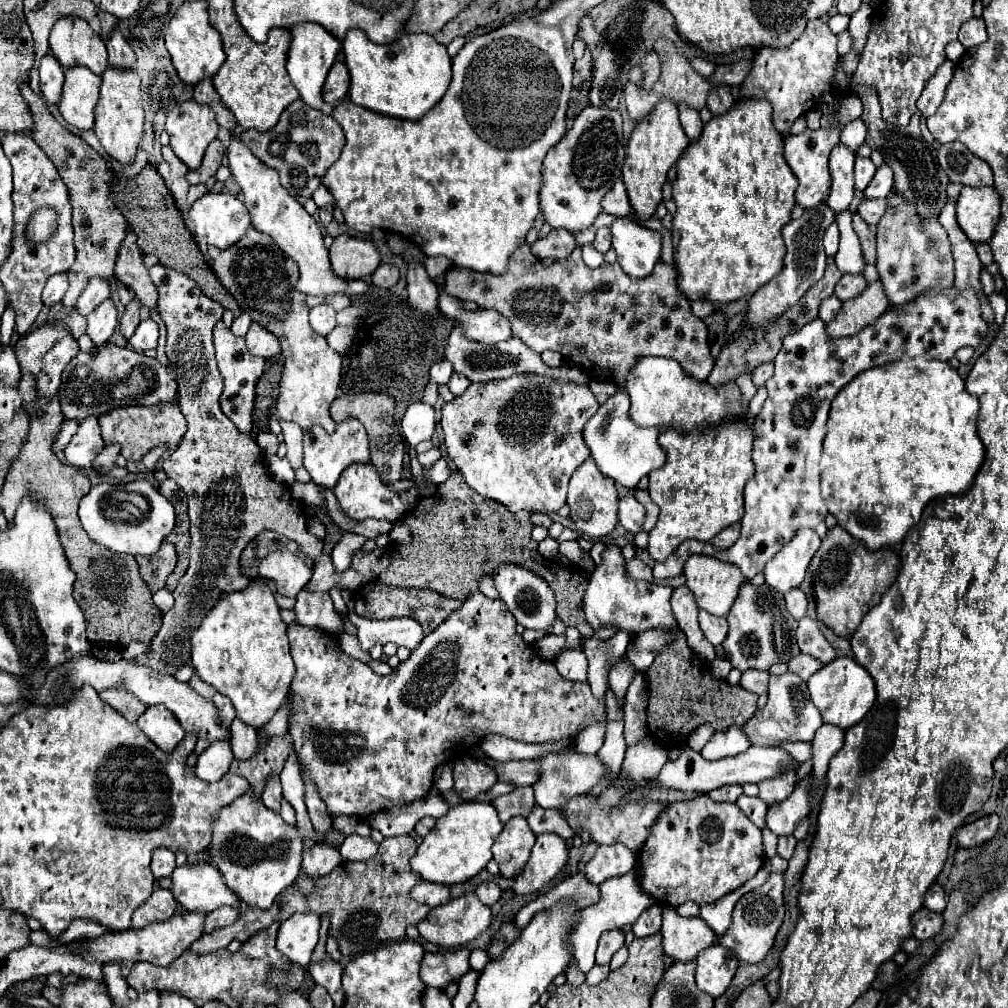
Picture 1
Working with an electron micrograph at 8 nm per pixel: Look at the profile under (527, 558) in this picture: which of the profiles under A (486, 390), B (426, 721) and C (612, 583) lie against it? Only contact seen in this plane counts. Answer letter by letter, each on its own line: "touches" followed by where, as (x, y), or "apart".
A: touches (490, 497)
B: touches (469, 594)
C: touches (581, 606)

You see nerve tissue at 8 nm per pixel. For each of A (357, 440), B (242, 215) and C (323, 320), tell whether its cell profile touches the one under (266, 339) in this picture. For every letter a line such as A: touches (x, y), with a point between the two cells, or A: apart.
A: apart
B: apart
C: apart

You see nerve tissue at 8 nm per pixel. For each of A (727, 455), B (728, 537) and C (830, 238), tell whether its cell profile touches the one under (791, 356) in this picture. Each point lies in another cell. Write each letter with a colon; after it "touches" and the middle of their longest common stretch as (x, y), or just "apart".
A: touches (751, 478)
B: touches (731, 544)
C: apart

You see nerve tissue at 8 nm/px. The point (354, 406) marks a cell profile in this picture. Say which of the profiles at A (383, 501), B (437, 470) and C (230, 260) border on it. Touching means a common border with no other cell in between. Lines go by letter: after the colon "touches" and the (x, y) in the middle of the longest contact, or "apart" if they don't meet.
A: touches (379, 474)
B: apart
C: touches (330, 407)

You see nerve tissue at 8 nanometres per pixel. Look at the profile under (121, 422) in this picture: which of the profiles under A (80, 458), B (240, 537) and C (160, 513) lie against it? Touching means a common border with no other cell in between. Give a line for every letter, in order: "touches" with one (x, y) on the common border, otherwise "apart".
A: touches (100, 432)
B: touches (186, 423)
C: apart

